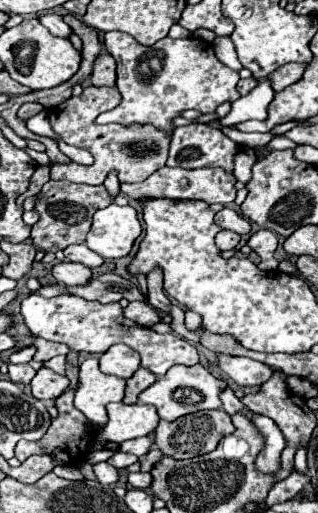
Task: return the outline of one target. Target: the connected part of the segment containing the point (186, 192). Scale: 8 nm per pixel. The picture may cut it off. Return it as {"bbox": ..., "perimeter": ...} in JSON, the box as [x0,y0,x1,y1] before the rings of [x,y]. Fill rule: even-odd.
{"bbox":[120,167,236,203],"perimeter":[[[162,167],[148,179],[140,183],[120,183],[120,191],[132,199],[136,197],[178,197],[178,199],[202,199],[206,203],[232,203],[236,199],[236,177],[232,173],[222,173],[222,169],[176,169]]]}

